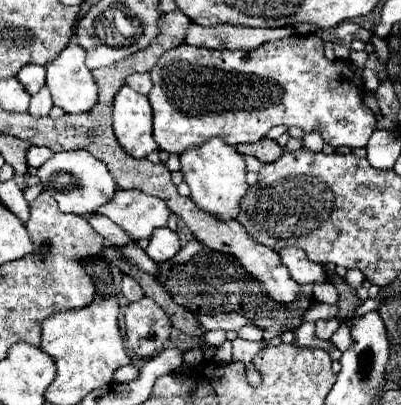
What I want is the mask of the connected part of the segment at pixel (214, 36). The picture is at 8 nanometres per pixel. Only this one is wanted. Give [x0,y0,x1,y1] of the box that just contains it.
[185,24,291,50]

